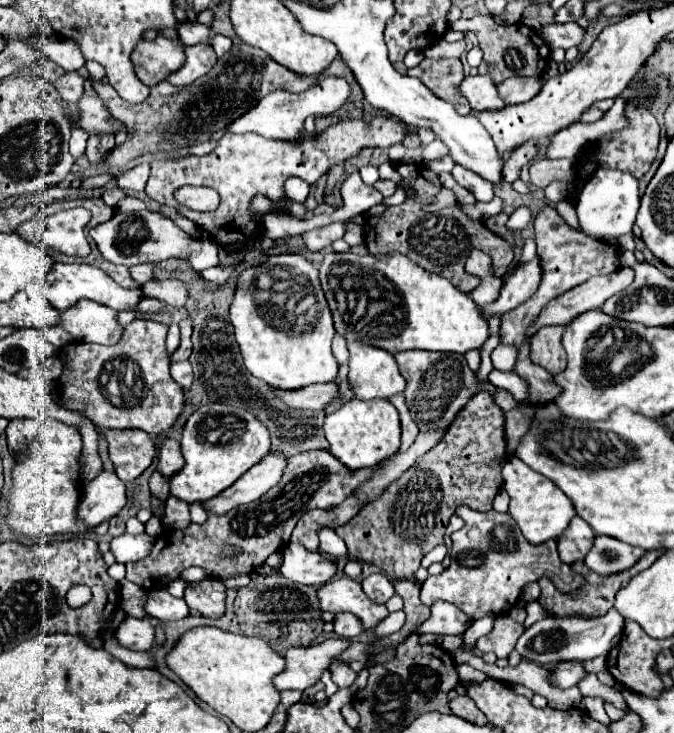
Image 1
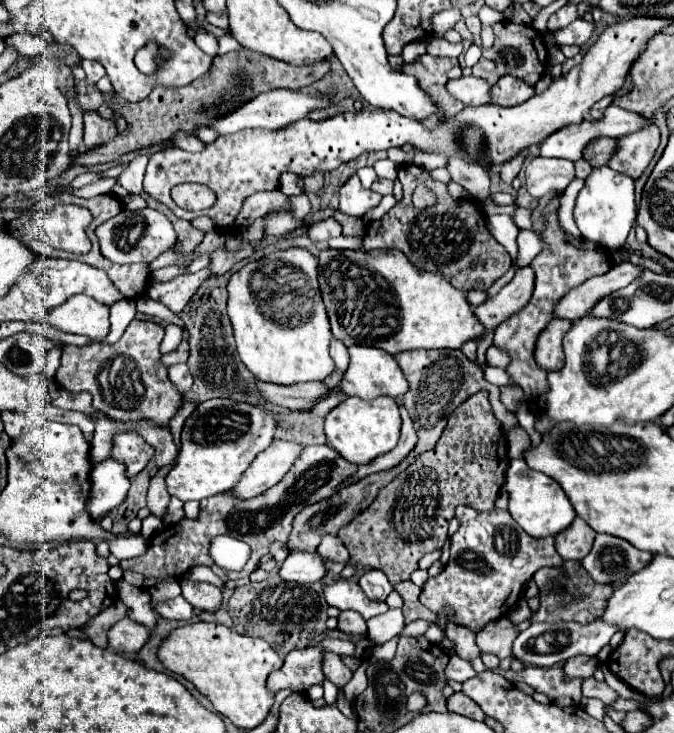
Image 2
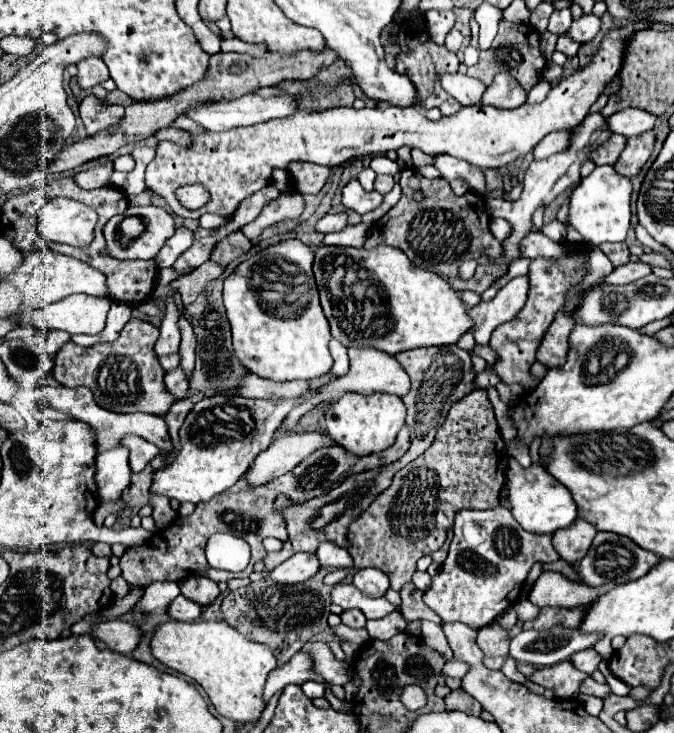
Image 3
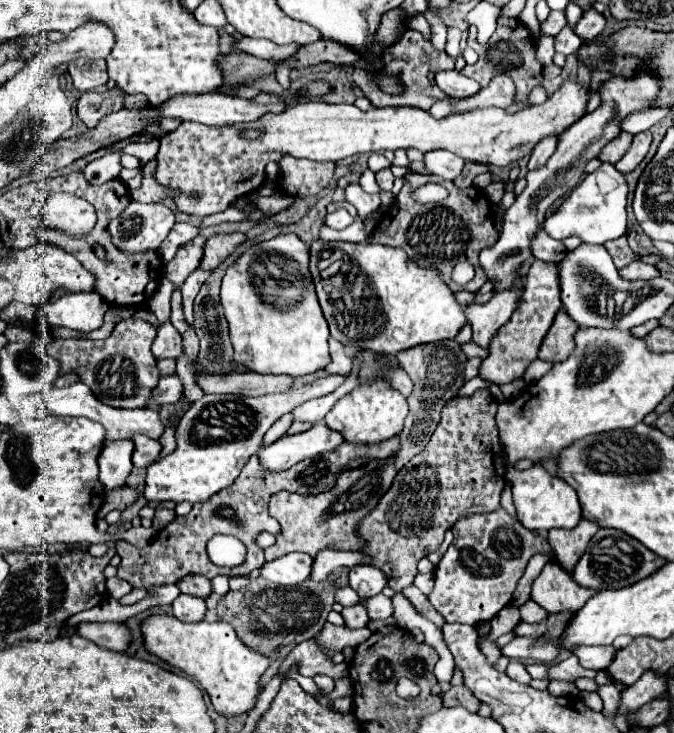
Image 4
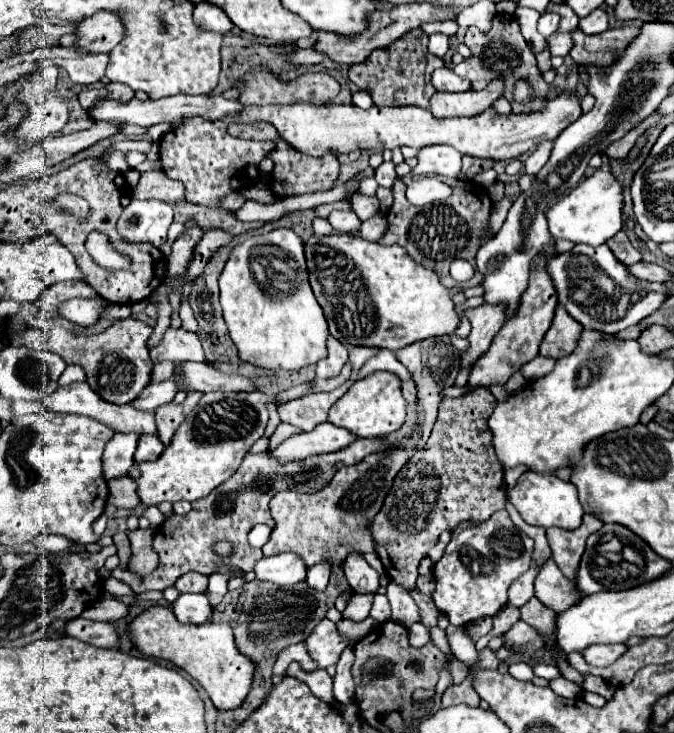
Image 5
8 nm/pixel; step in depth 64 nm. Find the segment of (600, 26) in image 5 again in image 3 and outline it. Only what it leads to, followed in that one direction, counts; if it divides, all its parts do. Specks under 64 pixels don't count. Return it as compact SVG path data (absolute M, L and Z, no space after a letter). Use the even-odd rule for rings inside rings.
M584 14L582 18L572 22L572 26L568 28L568 36L578 44L586 44L598 34L598 30L600 30L600 18L596 18L594 14Z

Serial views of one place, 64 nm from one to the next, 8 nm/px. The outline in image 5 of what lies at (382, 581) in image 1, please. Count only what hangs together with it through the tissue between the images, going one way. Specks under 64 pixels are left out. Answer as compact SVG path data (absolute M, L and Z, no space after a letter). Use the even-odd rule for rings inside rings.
M352 552L346 556L344 574L356 594L374 594L380 588L380 574L368 566L360 552Z

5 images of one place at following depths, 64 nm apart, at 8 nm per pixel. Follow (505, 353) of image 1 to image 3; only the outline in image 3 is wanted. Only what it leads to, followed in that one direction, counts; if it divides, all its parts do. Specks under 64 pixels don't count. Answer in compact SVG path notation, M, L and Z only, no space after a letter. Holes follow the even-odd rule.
M476 346L476 348L474 348L474 354L476 354L476 356L482 356L488 364L496 364L496 362L500 360L500 356L496 354L496 350L492 350L490 346Z

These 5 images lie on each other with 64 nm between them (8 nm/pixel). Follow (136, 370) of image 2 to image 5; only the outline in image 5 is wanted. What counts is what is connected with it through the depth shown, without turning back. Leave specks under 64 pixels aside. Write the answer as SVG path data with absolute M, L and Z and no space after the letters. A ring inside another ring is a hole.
M52 284L52 288L44 290L44 296L36 302L26 302L24 304L24 312L20 312L20 316L8 320L8 328L16 328L20 332L20 336L16 338L16 344L20 346L28 346L34 350L48 350L58 354L66 364L78 364L82 366L82 370L86 372L86 382L90 384L90 388L106 402L112 404L132 404L140 392L150 384L150 376L152 376L152 366L154 362L148 356L148 338L152 334L152 328L140 320L134 318L126 318L126 320L118 320L116 324L112 324L104 334L98 336L74 336L72 332L78 328L76 324L64 320L58 314L58 308L62 302L70 300L70 298L92 298L96 296L100 300L100 294L96 294L96 290L92 290L90 284Z

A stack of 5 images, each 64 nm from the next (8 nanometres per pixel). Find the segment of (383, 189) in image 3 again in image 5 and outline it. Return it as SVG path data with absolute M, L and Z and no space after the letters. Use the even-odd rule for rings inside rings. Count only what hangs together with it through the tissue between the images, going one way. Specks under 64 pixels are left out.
M384 162L384 164L380 164L380 168L376 170L374 178L376 178L376 182L378 182L380 186L384 186L384 188L392 188L392 184L394 184L394 180L396 180L394 162Z

